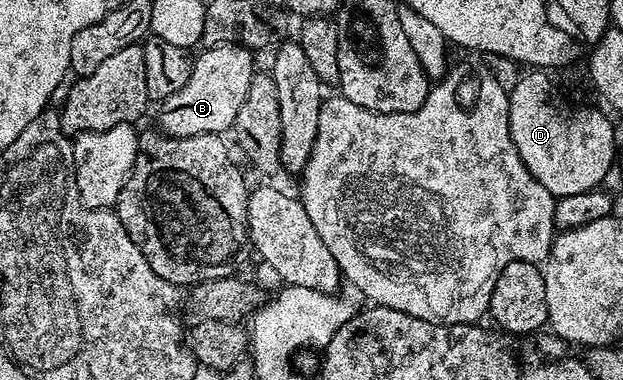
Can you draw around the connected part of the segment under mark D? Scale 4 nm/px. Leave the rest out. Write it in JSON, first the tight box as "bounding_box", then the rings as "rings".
{"bounding_box":[509,77,606,199],"rings":[[[520,77],[509,90],[509,127],[523,164],[554,199],[596,190],[606,181],[601,158],[593,158],[593,130],[577,134],[573,126],[565,126],[561,118],[553,118],[549,102],[545,102],[545,98],[533,98],[533,82],[525,82]]]}

